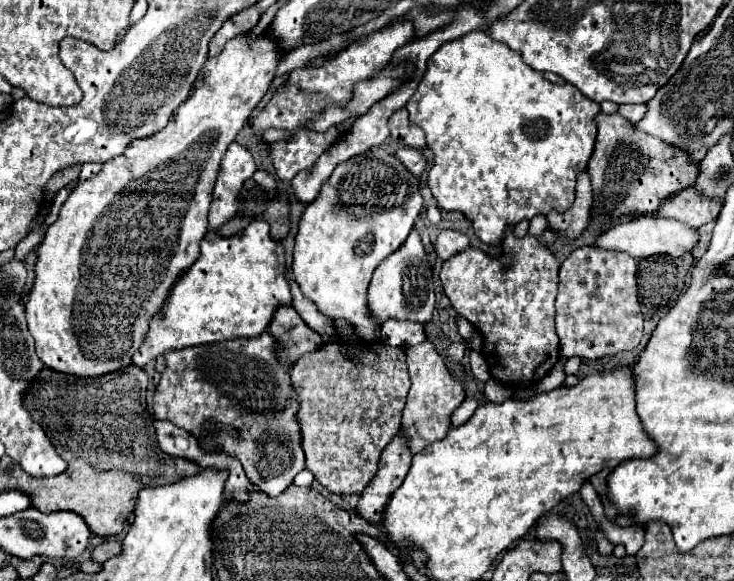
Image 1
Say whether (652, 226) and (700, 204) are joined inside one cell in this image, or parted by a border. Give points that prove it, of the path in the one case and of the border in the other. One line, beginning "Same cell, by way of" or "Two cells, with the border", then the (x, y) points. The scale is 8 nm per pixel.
Two cells, with the border (654, 216), (669, 219), (677, 219), (677, 221), (685, 222), (686, 224), (689, 224), (690, 226), (697, 228)

